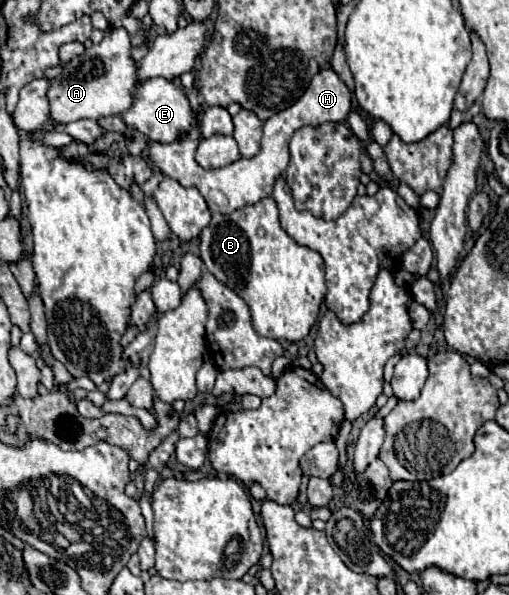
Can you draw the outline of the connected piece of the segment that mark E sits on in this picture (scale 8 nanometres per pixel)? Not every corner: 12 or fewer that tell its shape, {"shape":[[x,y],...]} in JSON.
{"shape":[[144,81],[118,117],[156,143],[176,141],[192,109],[172,81]]}

